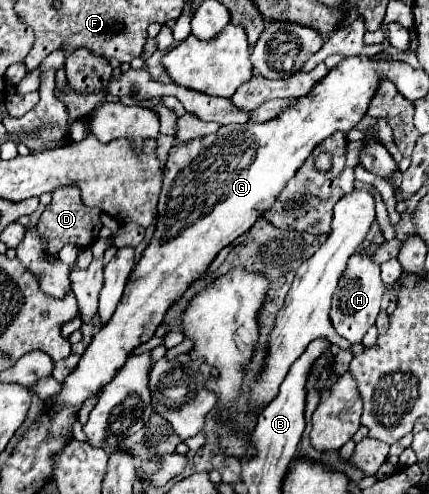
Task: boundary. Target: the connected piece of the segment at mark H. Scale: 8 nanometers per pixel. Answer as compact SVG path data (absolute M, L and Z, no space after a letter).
M362 250L348 262L348 268L340 280L340 288L336 296L332 298L332 324L336 332L346 338L350 344L360 344L368 328L376 322L376 316L380 312L380 302L384 294L384 282L380 280L380 266L370 260L370 256Z

